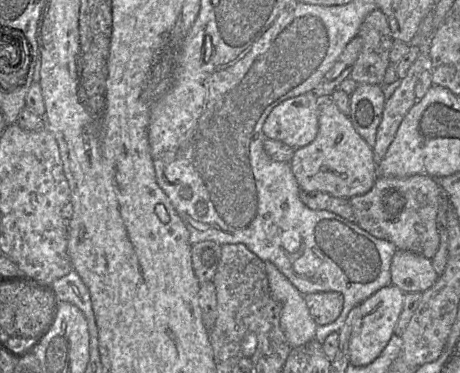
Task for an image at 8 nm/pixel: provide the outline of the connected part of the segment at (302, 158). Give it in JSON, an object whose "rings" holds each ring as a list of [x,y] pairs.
{"rings":[[[319,97],[318,122],[319,128],[316,138],[310,144],[295,149],[289,163],[300,190],[306,192],[321,191],[332,197],[347,199],[370,191],[379,177],[373,149],[357,133],[349,117],[339,110],[332,97]]]}

